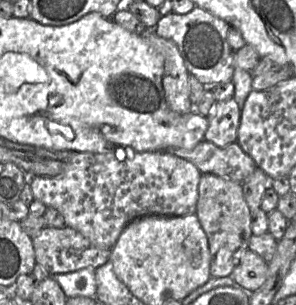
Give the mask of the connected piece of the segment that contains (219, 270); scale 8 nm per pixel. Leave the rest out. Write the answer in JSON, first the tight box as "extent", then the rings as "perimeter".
{"extent":[195,174,251,277],"perimeter":[[[201,174],[195,214],[207,236],[211,277],[227,277],[238,264],[248,244],[251,214],[244,199],[242,183],[213,174]]]}

